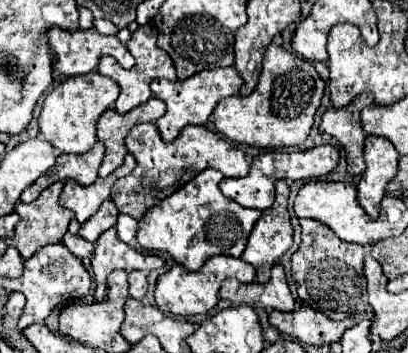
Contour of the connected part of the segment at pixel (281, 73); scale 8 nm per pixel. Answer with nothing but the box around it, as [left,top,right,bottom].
[212,44,324,148]

